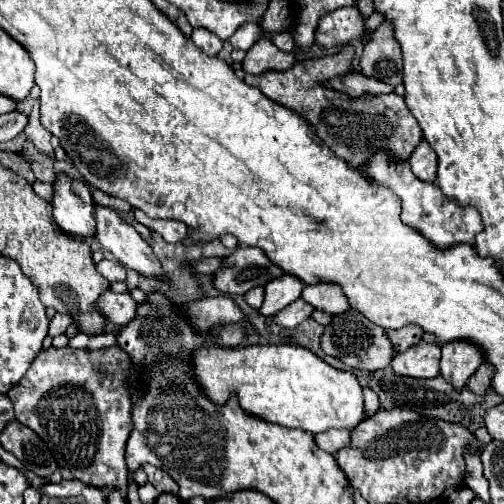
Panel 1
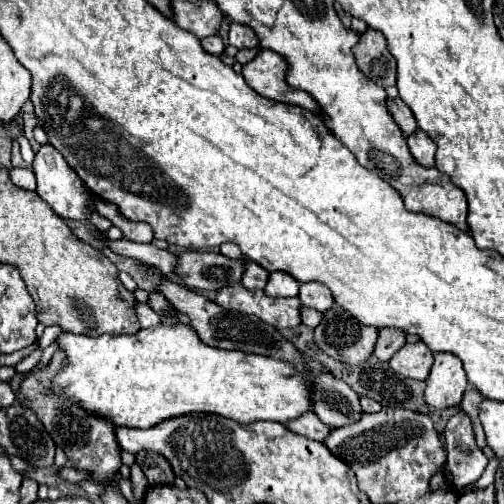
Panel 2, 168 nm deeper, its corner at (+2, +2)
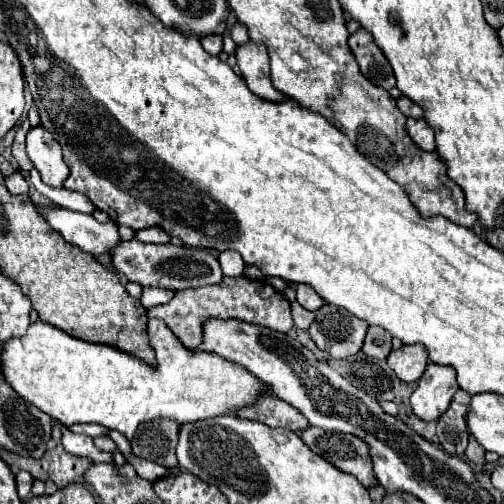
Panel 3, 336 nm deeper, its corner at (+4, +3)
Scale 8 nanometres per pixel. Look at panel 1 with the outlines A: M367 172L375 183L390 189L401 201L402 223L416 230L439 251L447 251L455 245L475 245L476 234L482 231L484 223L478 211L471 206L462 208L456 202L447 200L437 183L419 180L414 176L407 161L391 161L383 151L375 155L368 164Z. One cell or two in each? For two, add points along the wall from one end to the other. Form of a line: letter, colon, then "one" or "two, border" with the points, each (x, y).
A: one

